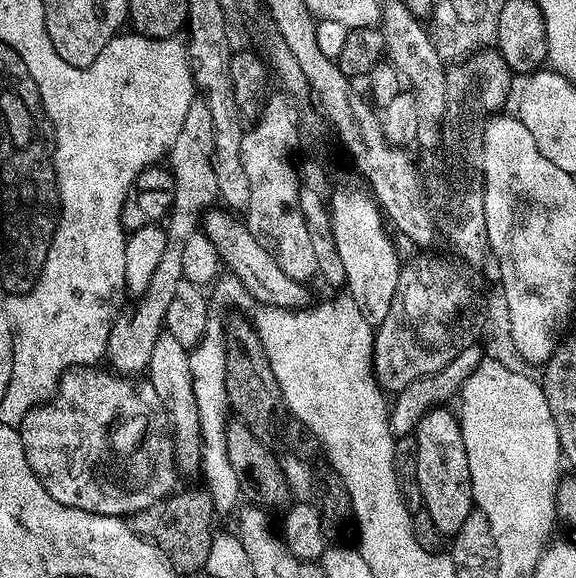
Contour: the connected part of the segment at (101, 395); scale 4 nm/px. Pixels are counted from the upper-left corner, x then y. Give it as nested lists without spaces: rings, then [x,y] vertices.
[[[95,365],[69,367],[60,377],[55,395],[33,407],[30,412],[26,412],[26,416],[18,427],[26,452],[26,460],[34,472],[34,476],[38,476],[42,488],[46,488],[46,492],[50,492],[50,496],[54,496],[54,500],[58,500],[58,504],[66,504],[70,508],[82,508],[86,512],[95,514],[115,514],[117,516],[129,516],[128,514],[136,514],[139,510],[150,509],[149,511],[151,511],[177,489],[178,471],[172,447],[172,432],[168,424],[168,413],[164,410],[162,400],[158,400],[158,392],[154,392],[154,384],[150,384],[147,380],[137,380],[132,376],[117,376],[107,369],[104,369],[105,371],[96,369],[100,368]]]

